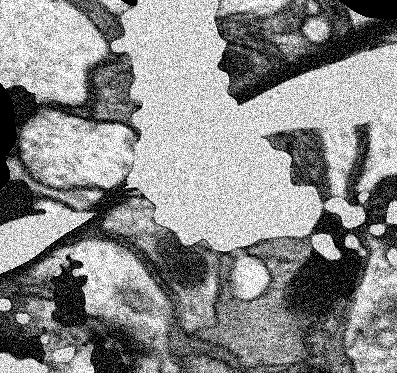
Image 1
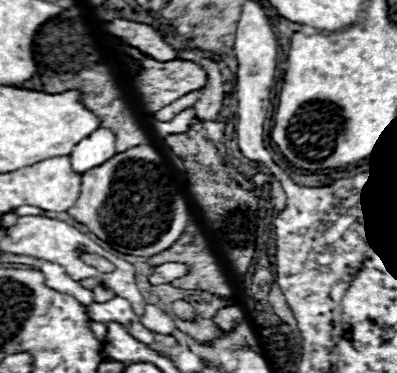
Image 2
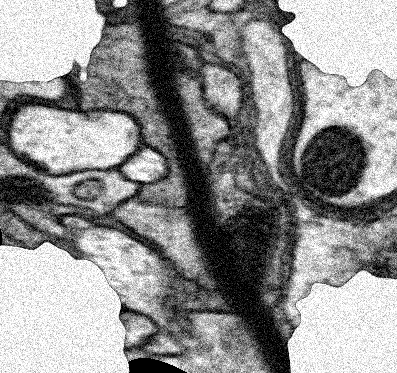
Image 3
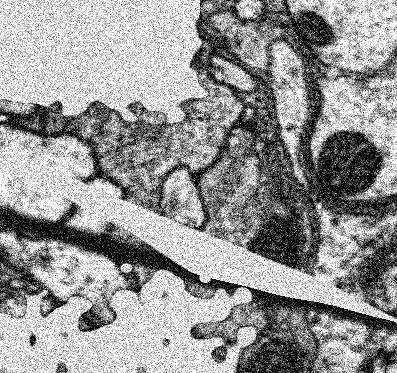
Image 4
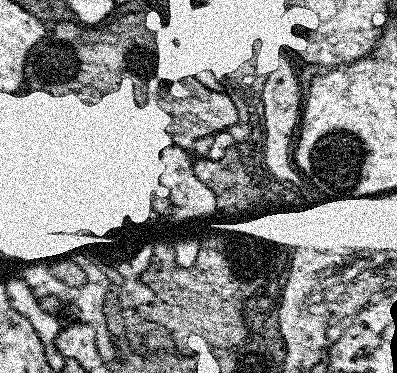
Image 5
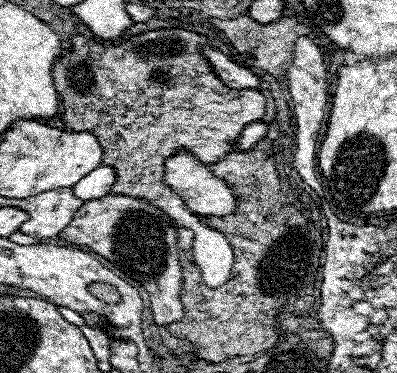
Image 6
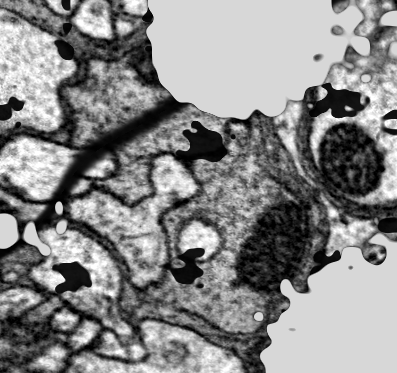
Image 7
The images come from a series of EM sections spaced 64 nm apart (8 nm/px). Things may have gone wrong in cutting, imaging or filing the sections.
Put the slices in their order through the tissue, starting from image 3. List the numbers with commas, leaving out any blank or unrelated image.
3, 7, 4, 1, 6, 5, 2

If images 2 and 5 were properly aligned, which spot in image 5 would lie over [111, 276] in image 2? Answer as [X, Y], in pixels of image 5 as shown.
[81, 295]

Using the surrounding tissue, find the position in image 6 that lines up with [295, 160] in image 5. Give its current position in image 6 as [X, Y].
[320, 163]

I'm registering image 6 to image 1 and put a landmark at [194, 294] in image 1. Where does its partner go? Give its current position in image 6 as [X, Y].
[156, 281]

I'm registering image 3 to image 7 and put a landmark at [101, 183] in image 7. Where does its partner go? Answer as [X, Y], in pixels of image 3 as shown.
[148, 187]

